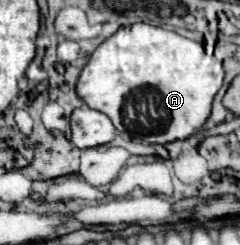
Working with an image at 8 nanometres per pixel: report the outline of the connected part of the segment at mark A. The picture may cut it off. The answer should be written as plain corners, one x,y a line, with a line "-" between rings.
141,22
129,28
119,28
111,38
97,46
77,80
77,94
89,108
109,116
117,132
129,134
131,140
141,144
169,144
189,138
205,124
211,114
211,102
221,84
223,66
205,52
203,44

